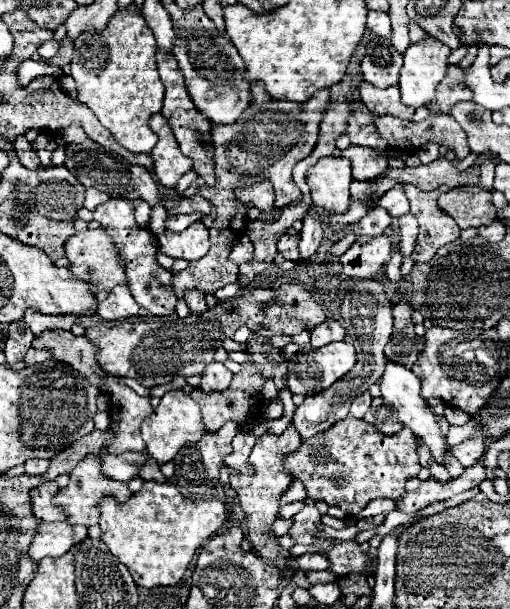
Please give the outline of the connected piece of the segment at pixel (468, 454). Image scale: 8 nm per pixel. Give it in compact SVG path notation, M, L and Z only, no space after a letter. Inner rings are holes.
M472 437L460 445L454 445L450 447L450 453L464 465L464 467L470 467L474 465L482 455L484 455L484 443L482 439L478 437Z

